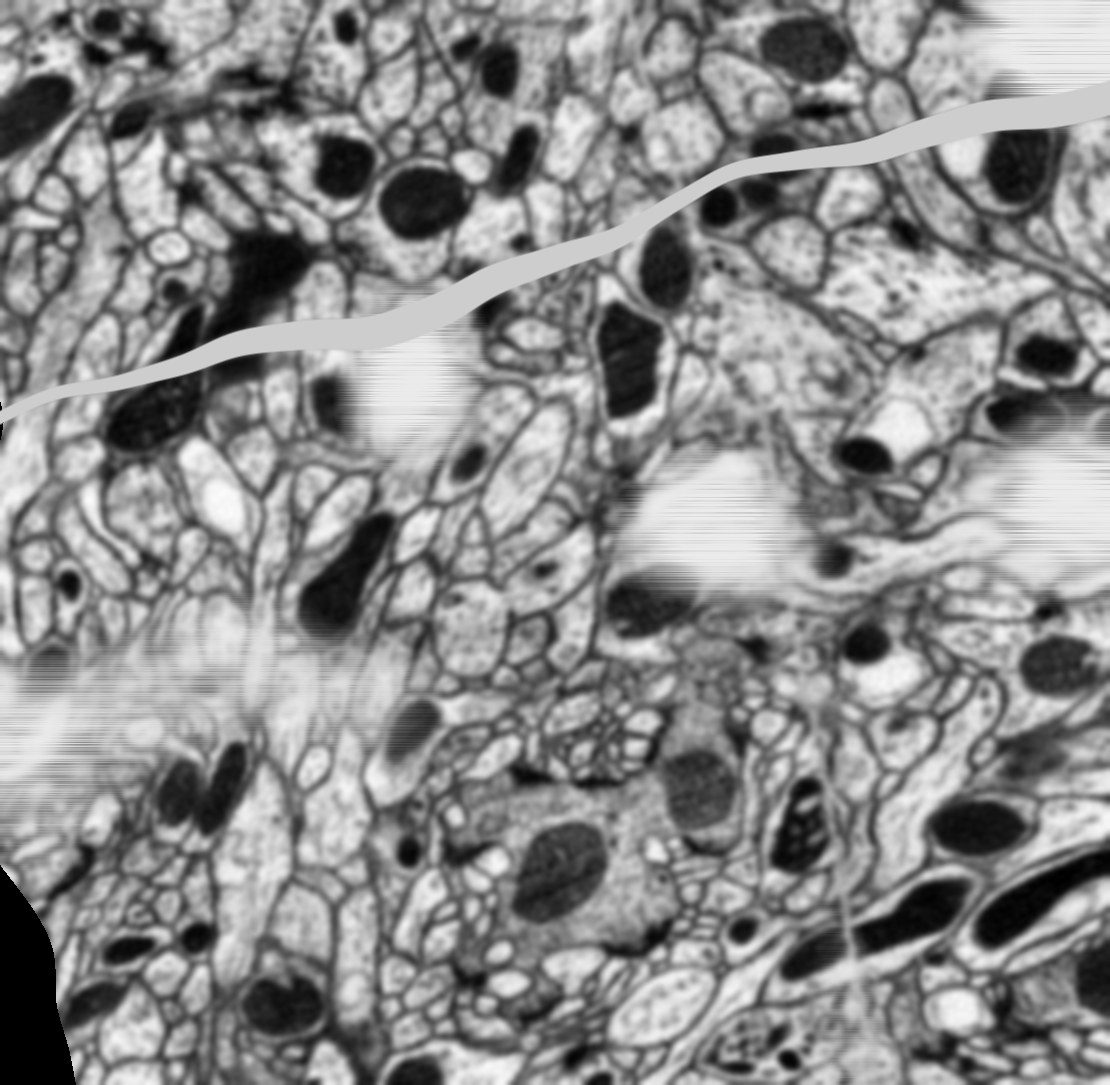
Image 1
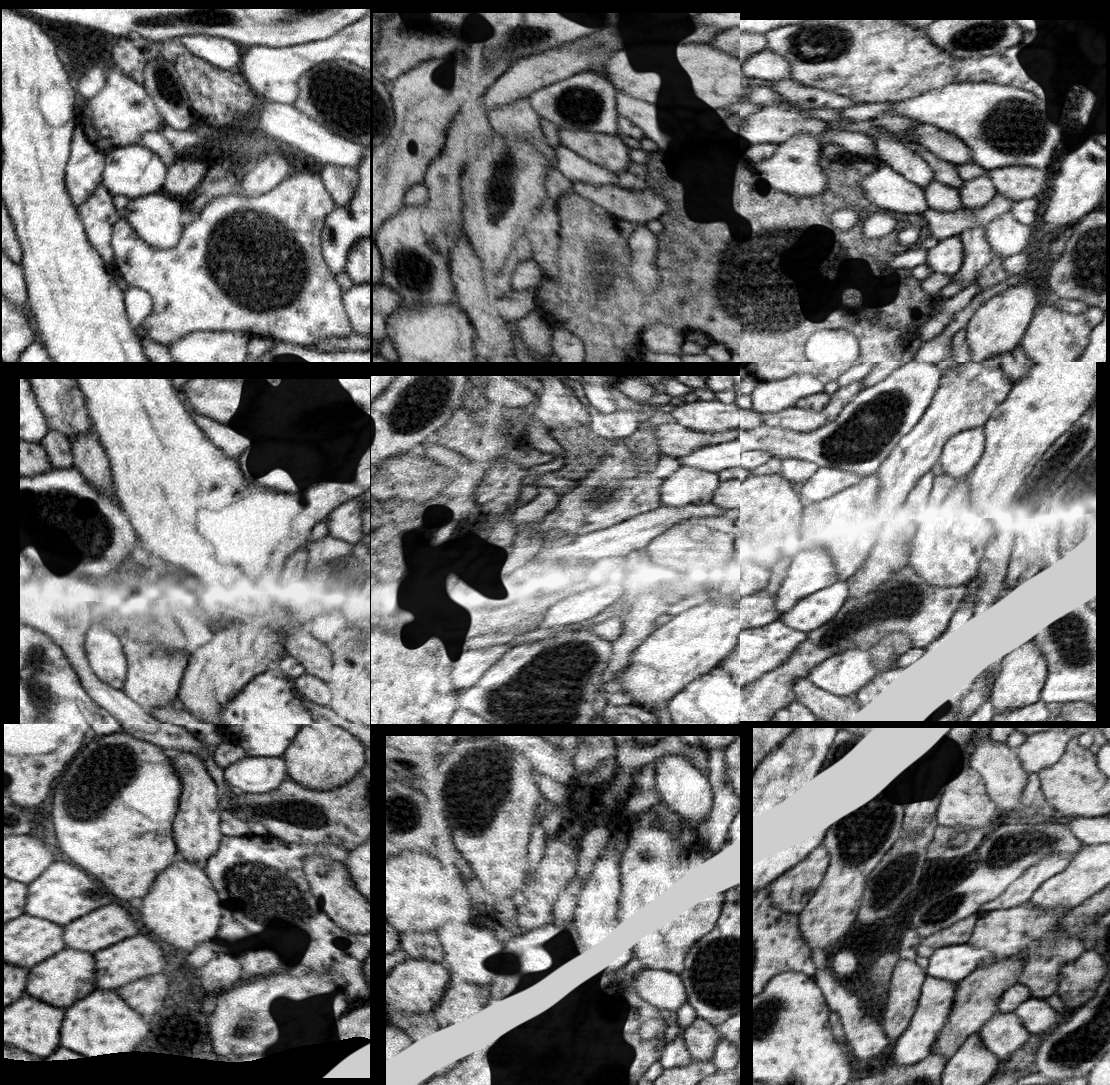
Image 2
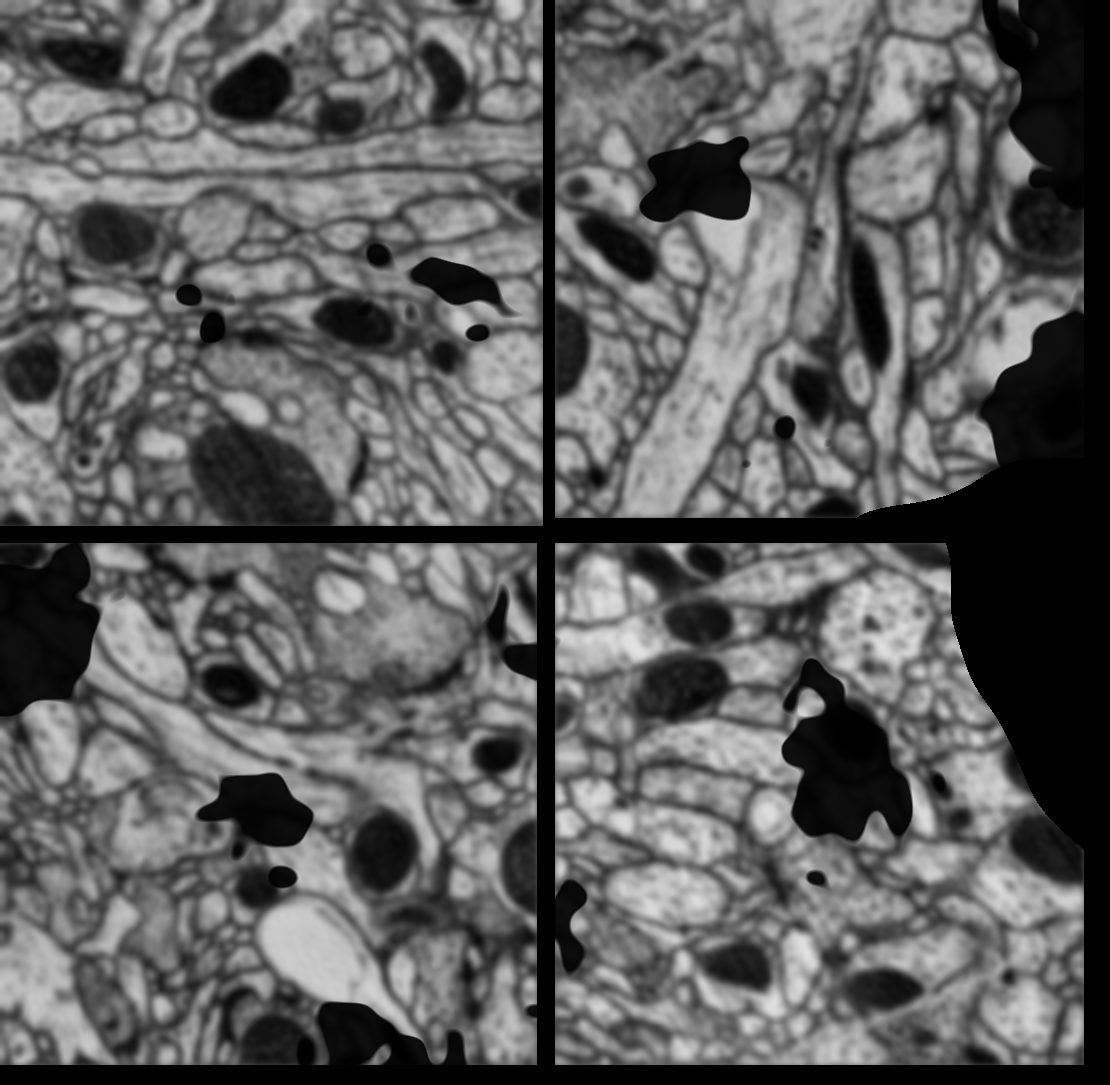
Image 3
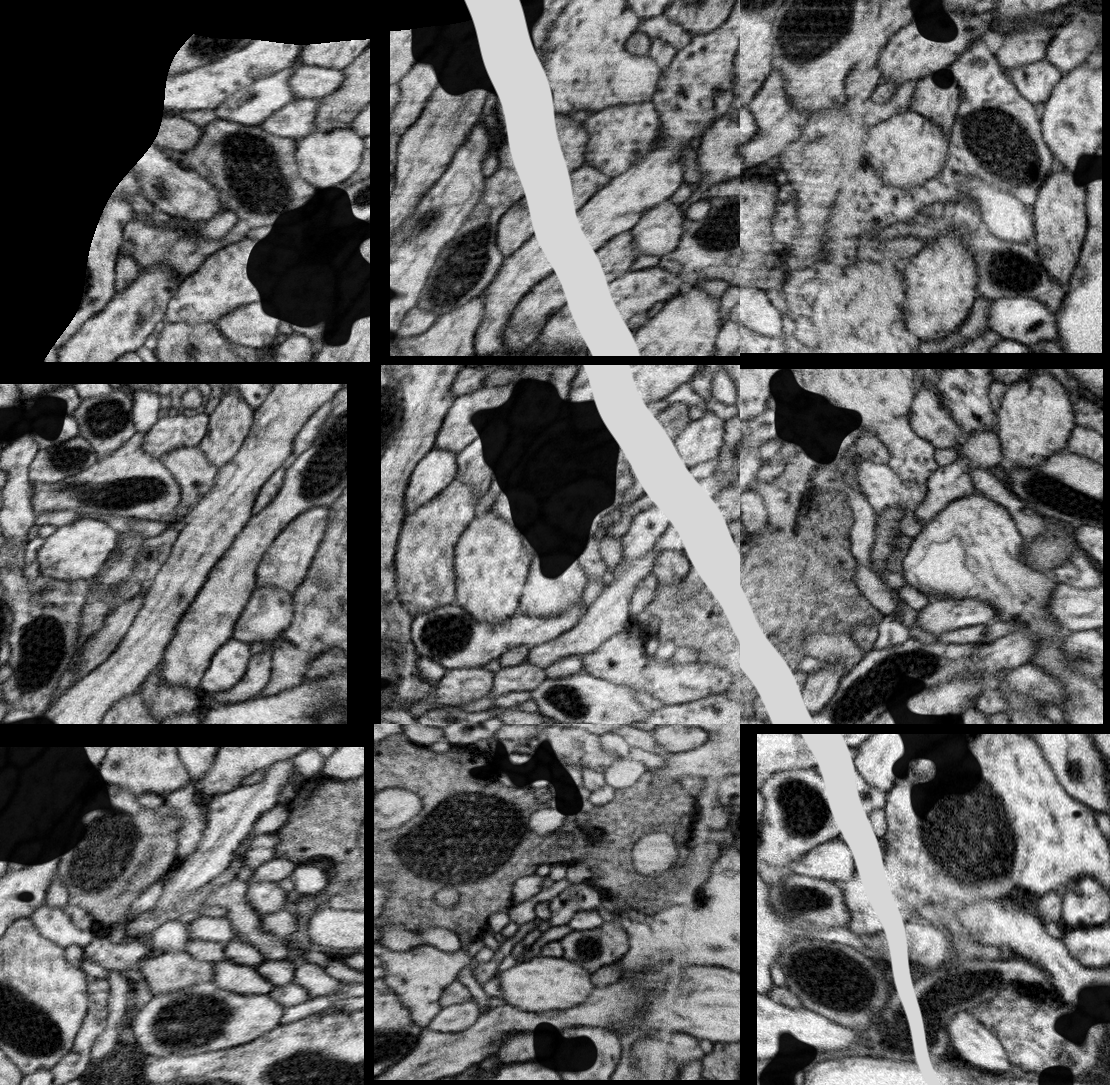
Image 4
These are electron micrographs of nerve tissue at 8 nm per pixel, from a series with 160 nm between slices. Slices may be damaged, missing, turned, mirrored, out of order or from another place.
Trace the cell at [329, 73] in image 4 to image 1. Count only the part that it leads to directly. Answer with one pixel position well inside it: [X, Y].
[53, 195]

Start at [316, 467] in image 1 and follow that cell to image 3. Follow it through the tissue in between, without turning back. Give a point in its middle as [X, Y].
[575, 687]

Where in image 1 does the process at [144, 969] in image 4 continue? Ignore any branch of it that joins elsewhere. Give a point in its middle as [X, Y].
[409, 1028]

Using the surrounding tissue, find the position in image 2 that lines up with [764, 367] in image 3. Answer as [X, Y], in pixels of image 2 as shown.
[117, 487]

